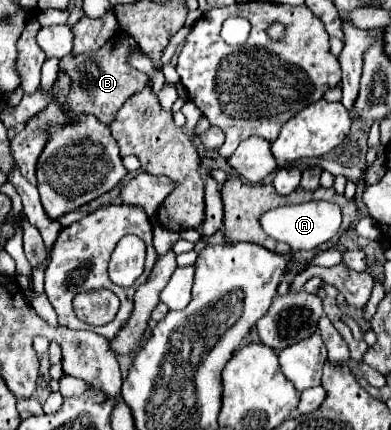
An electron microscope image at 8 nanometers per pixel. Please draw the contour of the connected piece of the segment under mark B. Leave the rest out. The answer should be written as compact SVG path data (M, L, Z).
M115 35L113 39L107 41L105 47L101 47L95 53L85 53L85 55L79 55L79 57L67 55L67 57L61 59L59 67L63 67L73 79L73 87L71 87L69 97L67 97L67 103L69 103L69 109L73 113L73 117L83 111L83 113L95 115L99 121L109 125L113 121L115 113L121 109L121 105L133 93L137 93L145 87L145 83L147 83L145 73L135 71L135 69L127 67L127 63L125 63L129 43L133 43L131 37Z

